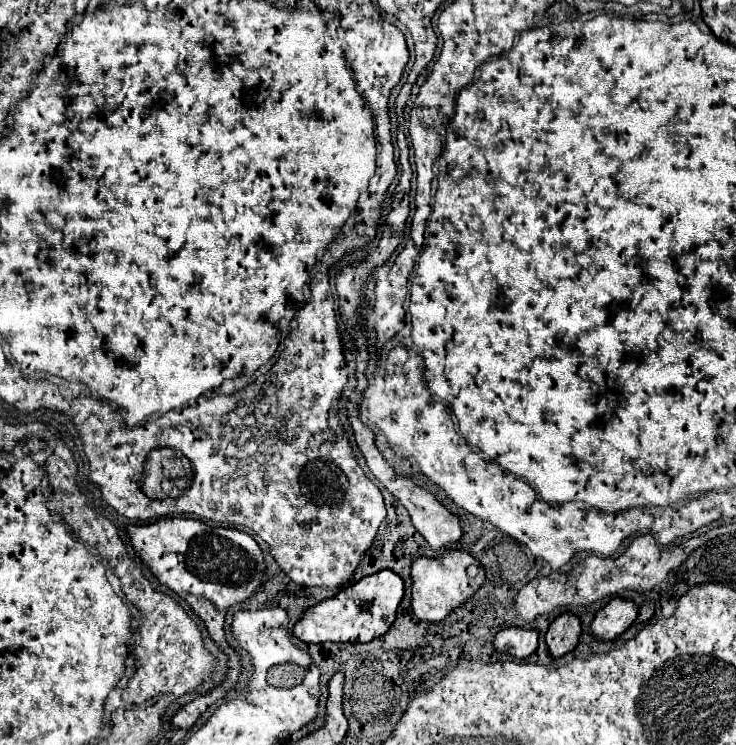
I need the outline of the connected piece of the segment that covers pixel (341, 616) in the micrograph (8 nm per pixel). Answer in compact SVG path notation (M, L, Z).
M379 570L341 590L337 596L307 608L301 620L293 626L293 634L307 644L371 642L373 638L383 636L391 628L403 592L403 580L397 574L393 574L391 570Z

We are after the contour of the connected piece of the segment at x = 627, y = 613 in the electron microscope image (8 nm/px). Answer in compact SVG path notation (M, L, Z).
M613 598L607 602L605 608L601 608L591 624L593 634L613 640L619 634L623 634L637 618L639 608L633 600L623 600L623 598Z

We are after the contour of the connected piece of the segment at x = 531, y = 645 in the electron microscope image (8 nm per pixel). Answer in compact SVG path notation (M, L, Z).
M505 628L501 632L497 632L493 646L499 652L507 652L515 658L527 658L529 654L533 654L537 650L537 638L539 638L539 630L527 630L527 628Z

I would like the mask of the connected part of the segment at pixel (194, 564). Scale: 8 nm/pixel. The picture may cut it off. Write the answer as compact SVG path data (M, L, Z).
M167 518L147 526L129 524L125 530L135 548L135 554L151 568L153 576L161 584L165 584L171 592L181 596L191 606L191 610L205 622L211 640L225 652L229 660L227 664L229 670L225 674L225 680L219 686L215 686L205 696L199 696L193 702L185 704L173 714L177 716L177 722L181 722L181 726L193 726L201 716L201 712L205 712L207 706L213 704L217 698L225 696L237 682L241 670L239 654L233 648L229 648L229 644L225 642L223 620L229 606L243 602L245 598L249 598L259 590L261 580L265 576L263 574L265 562L263 562L261 548L249 534L241 530L211 528L191 518Z

